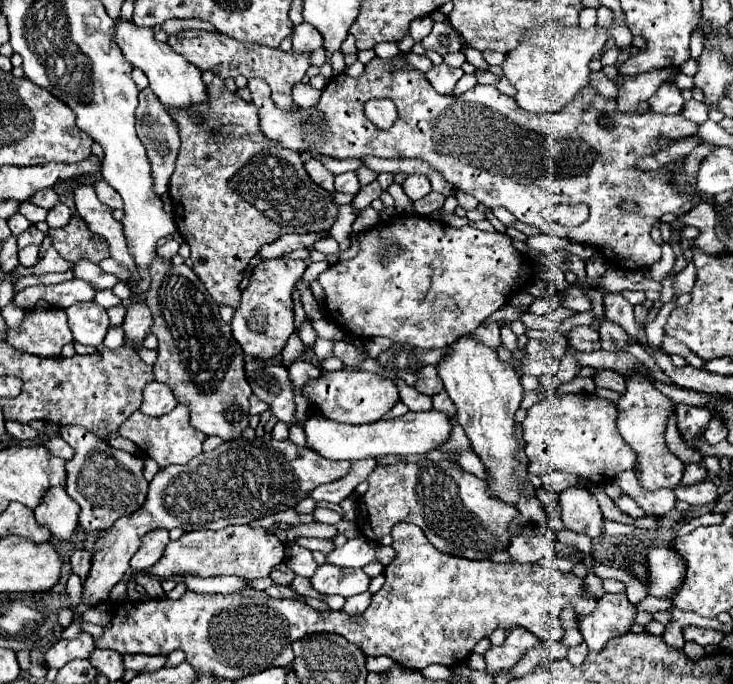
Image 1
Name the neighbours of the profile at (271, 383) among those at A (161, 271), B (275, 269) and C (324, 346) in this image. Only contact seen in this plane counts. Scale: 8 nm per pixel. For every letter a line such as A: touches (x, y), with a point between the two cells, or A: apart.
A: touches (245, 376)
B: touches (258, 358)
C: apart

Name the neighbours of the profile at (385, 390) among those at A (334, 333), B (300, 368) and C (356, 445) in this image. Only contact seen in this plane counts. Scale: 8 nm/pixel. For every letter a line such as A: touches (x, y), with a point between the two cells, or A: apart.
A: apart
B: touches (312, 378)
C: touches (347, 423)

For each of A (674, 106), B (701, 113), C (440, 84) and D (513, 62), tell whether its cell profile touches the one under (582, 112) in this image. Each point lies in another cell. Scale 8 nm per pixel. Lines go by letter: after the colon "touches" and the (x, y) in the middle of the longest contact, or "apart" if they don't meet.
A: touches (664, 113)
B: touches (688, 119)
C: touches (433, 88)
D: touches (548, 112)

